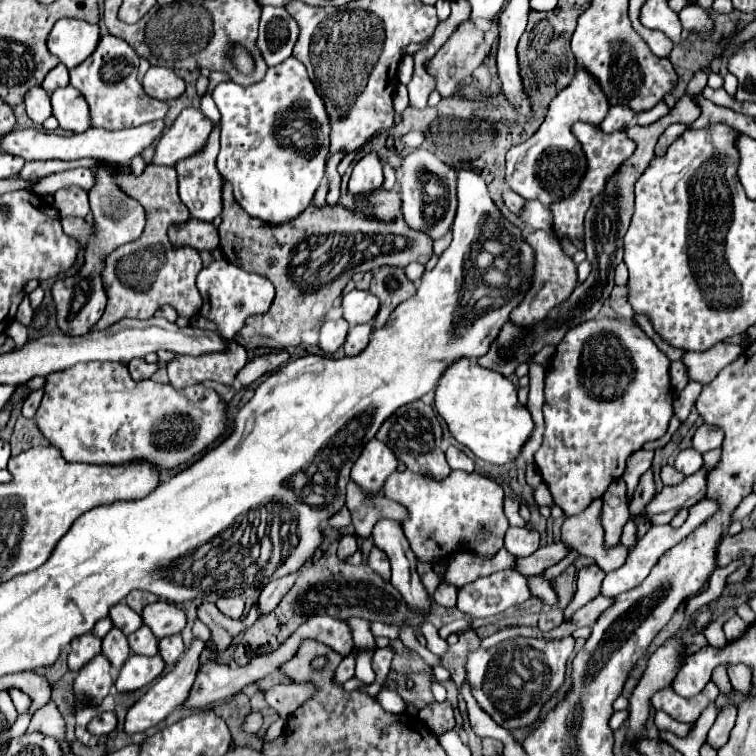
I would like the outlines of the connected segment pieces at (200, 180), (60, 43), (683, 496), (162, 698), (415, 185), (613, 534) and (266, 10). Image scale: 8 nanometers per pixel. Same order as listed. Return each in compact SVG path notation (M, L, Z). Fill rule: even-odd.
M211 73L209 75L209 91L207 91L207 97L201 99L201 111L213 121L213 131L207 139L207 145L201 153L189 157L189 159L183 159L175 165L177 169L177 177L179 177L179 197L181 201L187 205L189 213L193 219L199 219L199 221L213 221L219 213L221 213L221 185L223 185L223 177L219 175L217 167L215 167L215 159L217 159L217 153L219 153L219 109L215 107L213 99L211 99L211 91L217 83L221 81L227 81L227 75L223 73Z
M59 19L49 33L47 49L67 67L85 61L99 43L99 27L79 19Z
M699 469L697 473L685 477L679 485L663 487L661 493L653 497L647 505L645 513L655 523L669 523L681 509L695 505L699 499L707 495L707 471Z
M193 639L191 647L185 651L185 657L181 661L175 663L175 667L165 673L163 677L159 677L153 687L127 711L127 717L125 717L125 733L127 735L135 735L139 731L147 731L149 727L155 727L157 723L161 723L173 709L181 707L185 701L187 701L187 695L191 691L191 685L195 681L195 675L197 675L197 669L199 669L199 653L203 651L203 641L199 639Z
M415 151L411 155L405 157L405 161L401 163L401 167L397 169L397 183L401 187L401 199L403 199L403 219L405 223L415 229L415 231L423 231L427 235L431 235L433 241L445 237L449 231L451 231L451 223L455 219L455 209L457 209L457 197L455 197L455 171L451 167L447 167L443 161L439 161L433 153L429 151ZM425 175L429 177L437 177L441 181L441 185L445 185L447 193L449 193L449 201L447 201L447 211L445 215L435 223L435 225L429 225L425 221L425 215L423 215L423 205L425 205Z
M617 479L609 485L603 499L603 519L601 525L605 529L605 547L621 545L621 529L629 521L629 509L625 501L625 481Z
M263 7L257 47L261 49L261 55L269 67L291 57L297 35L299 27L283 7Z

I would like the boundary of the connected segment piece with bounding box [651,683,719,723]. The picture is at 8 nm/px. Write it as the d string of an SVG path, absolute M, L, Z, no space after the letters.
M709 683L703 689L703 693L699 693L693 699L683 699L671 687L667 687L659 693L655 693L651 703L657 711L665 711L667 715L671 715L677 721L695 723L699 719L699 715L717 699L717 695L719 695L719 689L713 683Z

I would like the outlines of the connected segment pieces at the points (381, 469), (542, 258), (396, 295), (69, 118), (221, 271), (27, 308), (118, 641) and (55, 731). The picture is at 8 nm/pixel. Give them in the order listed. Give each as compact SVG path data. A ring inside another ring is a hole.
M371 439L351 467L351 481L367 495L383 493L383 483L397 469L397 457L379 439Z
M535 231L527 237L527 241L535 249L535 277L533 287L527 291L523 303L511 311L511 321L519 327L533 327L535 323L541 323L547 313L569 299L569 295L577 287L577 265L561 249L561 243L553 231Z
M381 267L379 271L373 273L371 279L371 293L375 297L379 297L381 305L379 305L379 315L375 315L375 323L373 327L379 329L385 325L385 321L389 319L389 315L393 313L393 309L403 303L405 299L413 297L417 291L415 283L411 283L403 269L399 267Z
M73 85L53 91L51 105L53 105L53 115L57 117L61 129L73 131L73 133L83 133L91 125L89 123L91 115L89 115L87 103Z
M227 259L213 261L209 267L201 269L197 277L197 289L203 297L201 315L205 319L211 319L211 323L215 323L219 333L227 339L235 337L243 329L243 323L247 321L247 317L267 313L275 297L275 289L271 281L263 279L257 273L247 273L241 267L227 263ZM237 303L241 303L241 307L237 307Z
M25 297L23 299L23 303L19 305L19 311L17 311L17 321L21 323L21 325L25 325L25 327L29 327L29 323L31 323L31 319L33 319L33 309L31 309L31 305L29 305L29 299Z
M111 629L105 639L103 639L103 655L109 659L109 663L115 669L121 669L121 665L127 661L127 657L131 655L129 645L127 645L127 637L119 631L119 629Z
M50 700L32 716L26 733L39 731L61 740L65 736L66 723L55 703Z

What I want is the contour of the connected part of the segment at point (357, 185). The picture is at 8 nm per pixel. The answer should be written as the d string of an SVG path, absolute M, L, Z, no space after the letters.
M369 151L353 167L353 173L349 179L349 193L353 195L367 193L371 189L381 187L381 183L383 183L383 169L381 169L379 155L375 151Z

